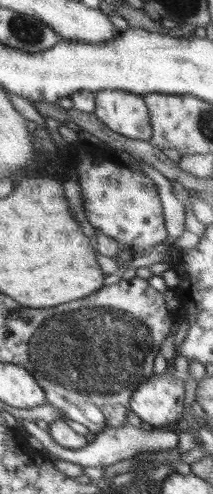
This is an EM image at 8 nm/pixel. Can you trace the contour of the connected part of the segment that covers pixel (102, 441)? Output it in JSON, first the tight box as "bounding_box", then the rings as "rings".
{"bounding_box":[18,420,179,467],"rings":[[[21,420],[18,424],[23,426],[30,435],[35,437],[35,439],[43,445],[45,451],[49,451],[49,453],[56,458],[78,464],[81,467],[106,467],[122,460],[133,458],[143,451],[148,451],[149,453],[169,451],[178,447],[179,444],[179,438],[177,437],[178,430],[175,427],[163,427],[163,429],[159,431],[159,429],[154,430],[146,426],[135,428],[127,424],[123,425],[123,427],[119,427],[119,429],[106,427],[103,431],[96,433],[96,439],[91,444],[81,449],[71,450],[55,443],[49,433],[42,431],[34,422]]]}

